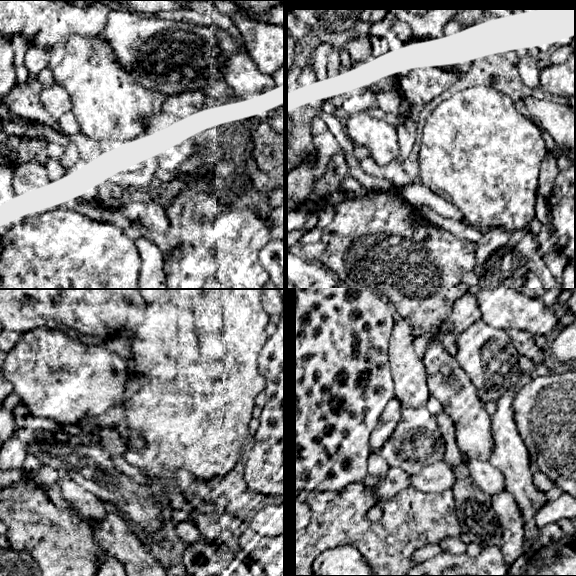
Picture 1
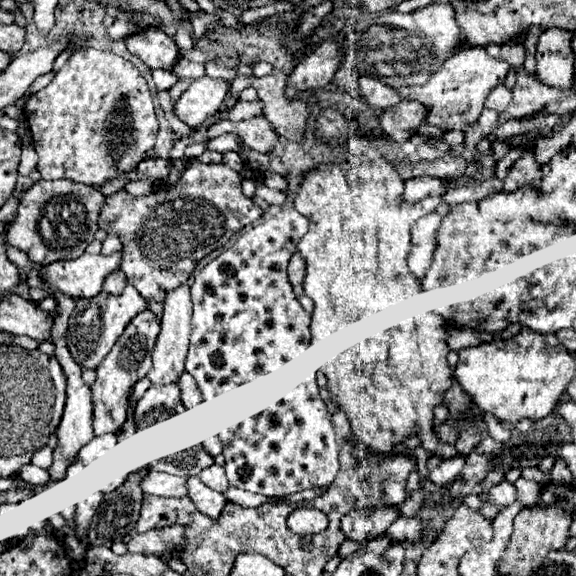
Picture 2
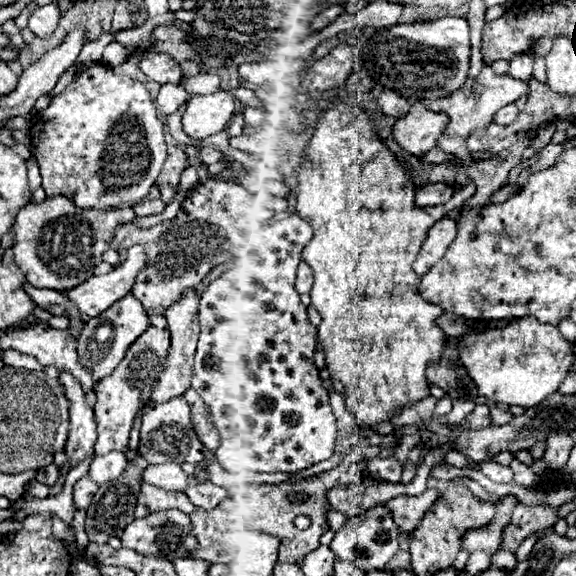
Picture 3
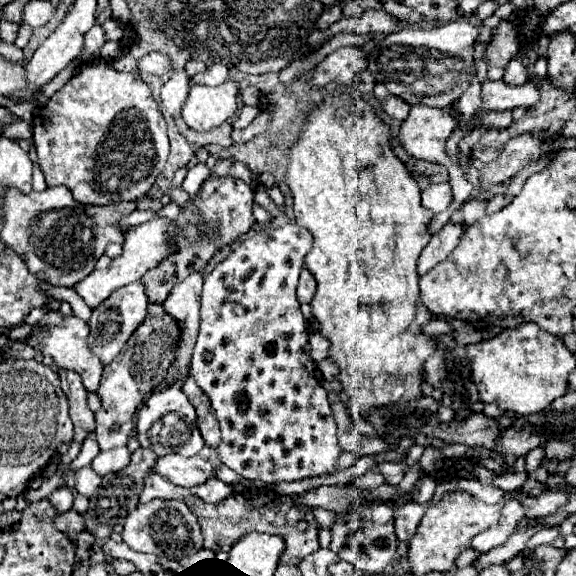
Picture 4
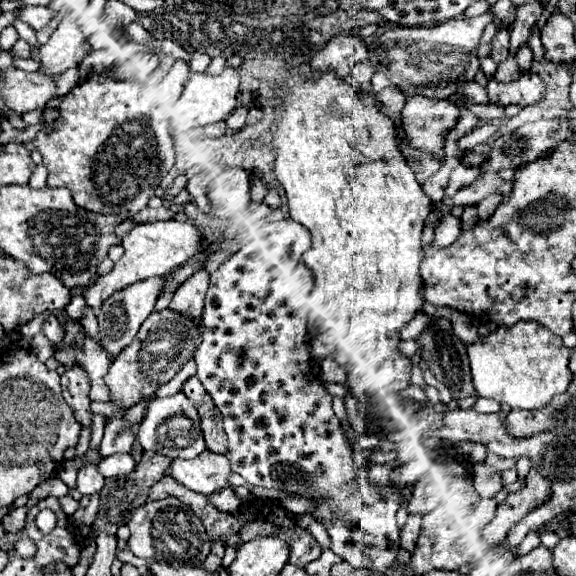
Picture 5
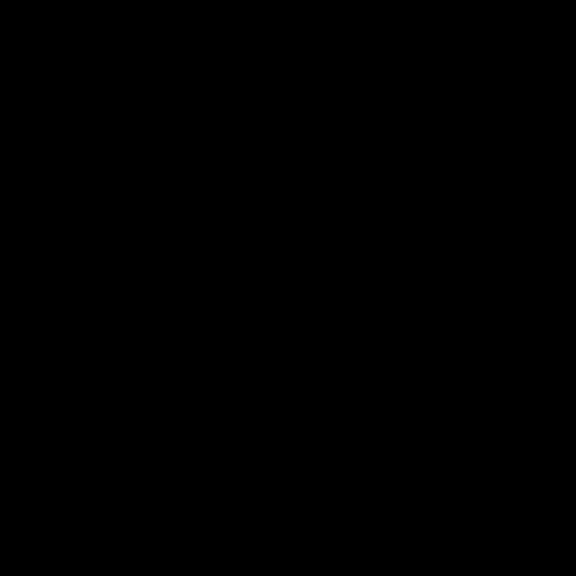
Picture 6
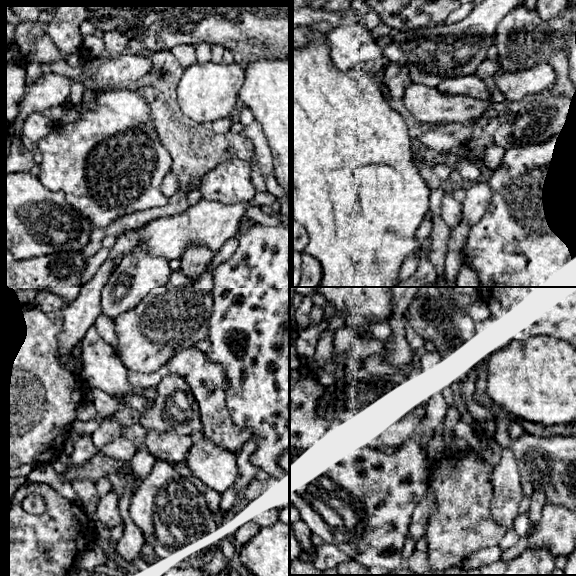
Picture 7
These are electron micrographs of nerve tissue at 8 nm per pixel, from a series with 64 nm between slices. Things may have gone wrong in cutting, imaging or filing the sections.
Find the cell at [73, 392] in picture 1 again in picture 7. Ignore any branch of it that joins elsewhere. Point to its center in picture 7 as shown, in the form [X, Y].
[544, 379]

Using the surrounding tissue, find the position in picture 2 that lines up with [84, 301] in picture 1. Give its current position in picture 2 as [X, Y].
[491, 298]

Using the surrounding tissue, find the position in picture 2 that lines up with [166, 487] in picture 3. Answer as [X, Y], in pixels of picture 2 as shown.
[173, 494]

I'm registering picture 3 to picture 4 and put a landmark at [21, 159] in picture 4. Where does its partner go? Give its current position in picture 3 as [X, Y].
[20, 165]

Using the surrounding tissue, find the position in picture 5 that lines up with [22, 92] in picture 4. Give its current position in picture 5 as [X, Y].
[26, 97]

